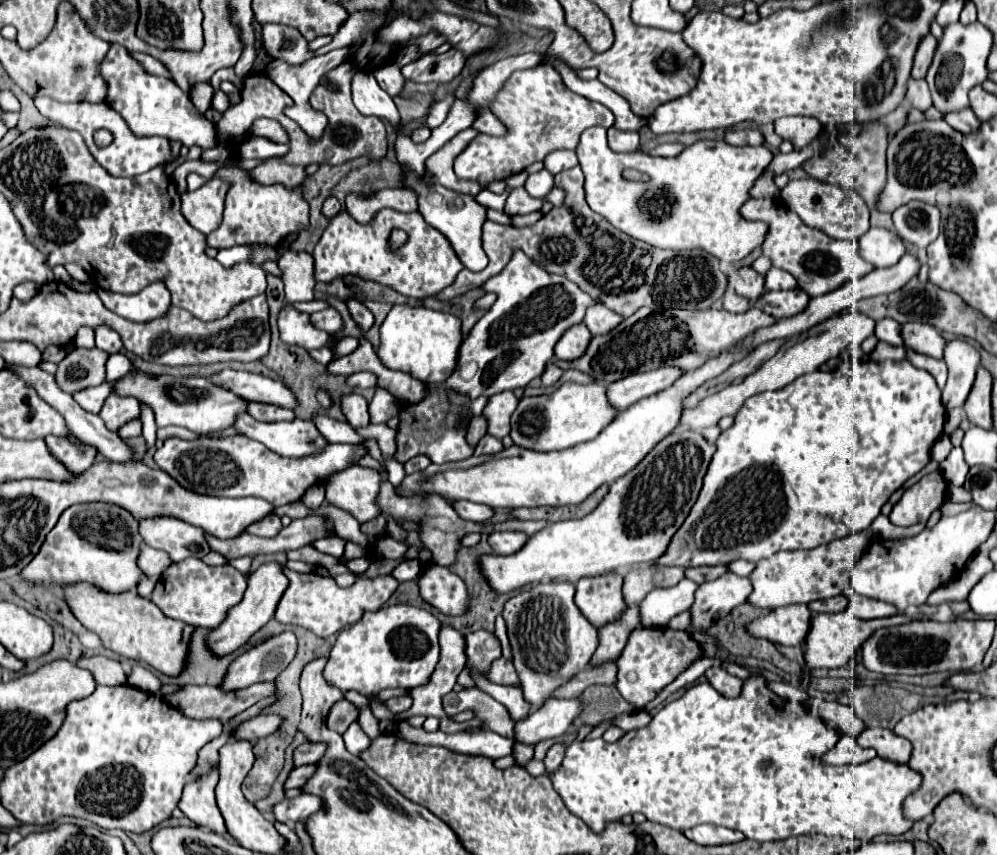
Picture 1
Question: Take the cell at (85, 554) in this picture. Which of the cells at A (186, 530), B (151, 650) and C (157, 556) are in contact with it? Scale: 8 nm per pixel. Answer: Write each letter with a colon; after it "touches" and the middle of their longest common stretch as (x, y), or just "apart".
A: touches (139, 533)
B: touches (98, 587)
C: touches (137, 562)

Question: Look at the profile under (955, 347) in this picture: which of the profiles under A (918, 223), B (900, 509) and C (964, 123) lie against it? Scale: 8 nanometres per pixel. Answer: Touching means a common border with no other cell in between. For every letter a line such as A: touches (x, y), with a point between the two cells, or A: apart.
A: apart
B: apart
C: apart

